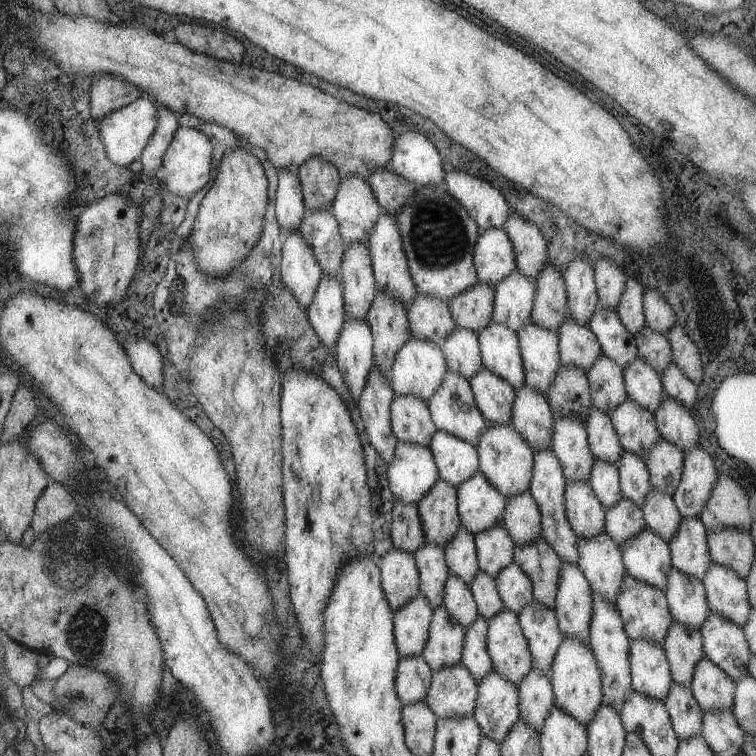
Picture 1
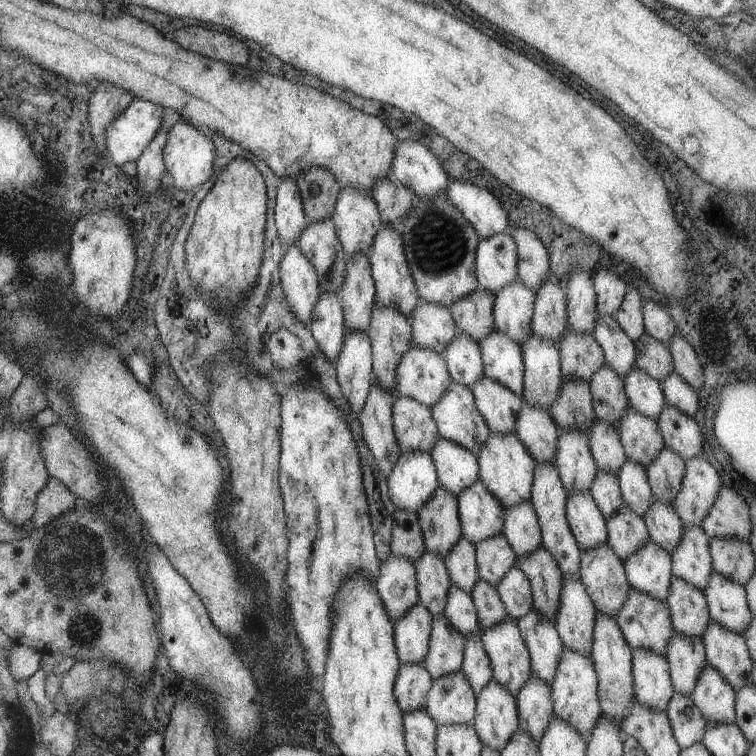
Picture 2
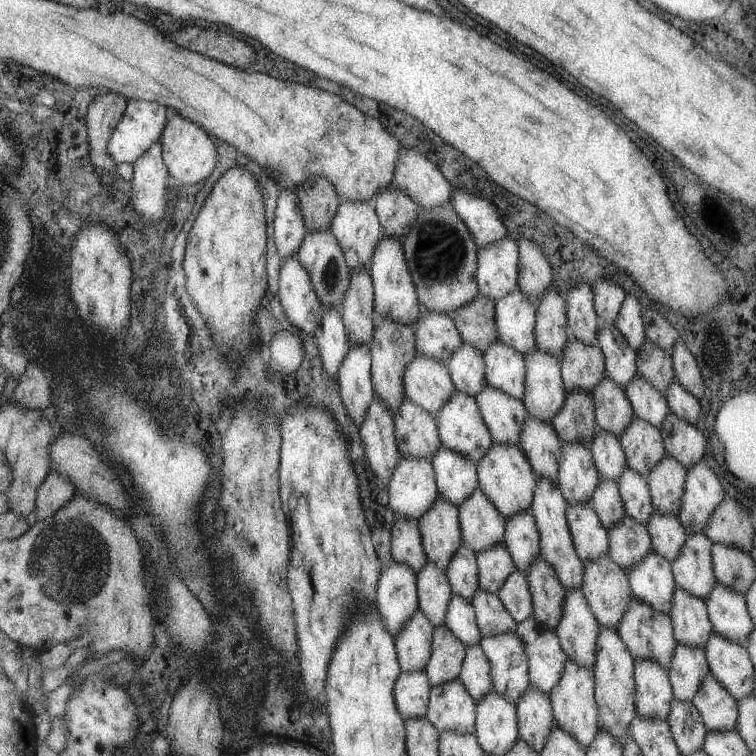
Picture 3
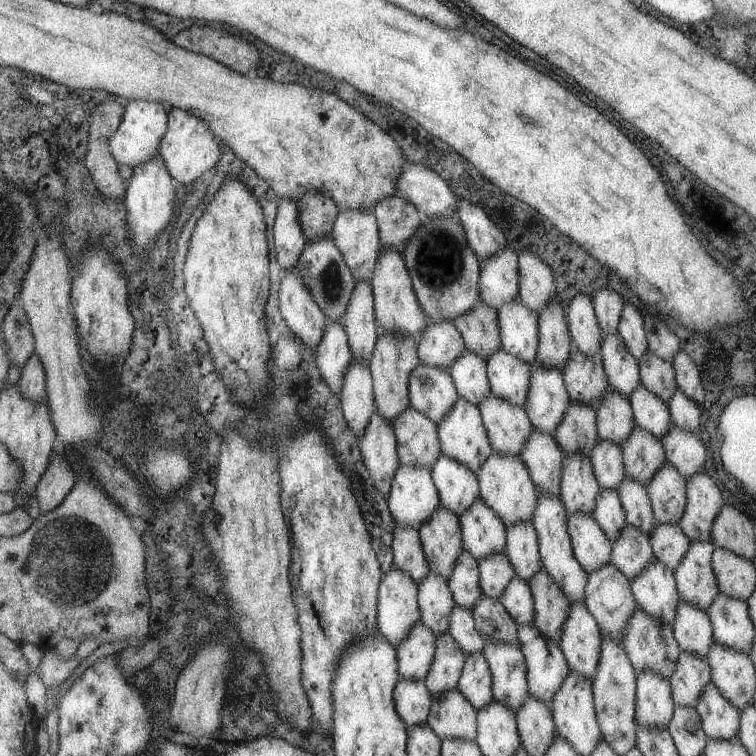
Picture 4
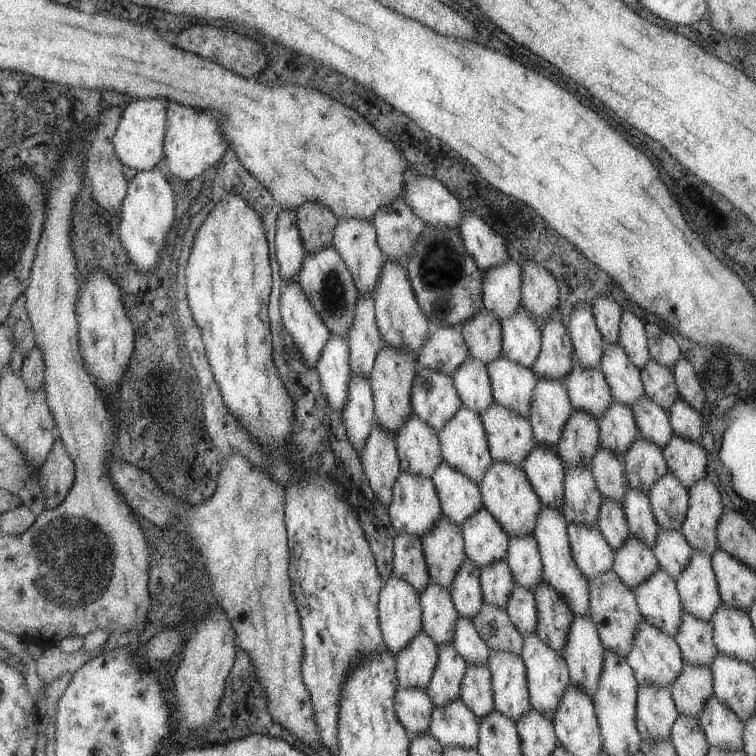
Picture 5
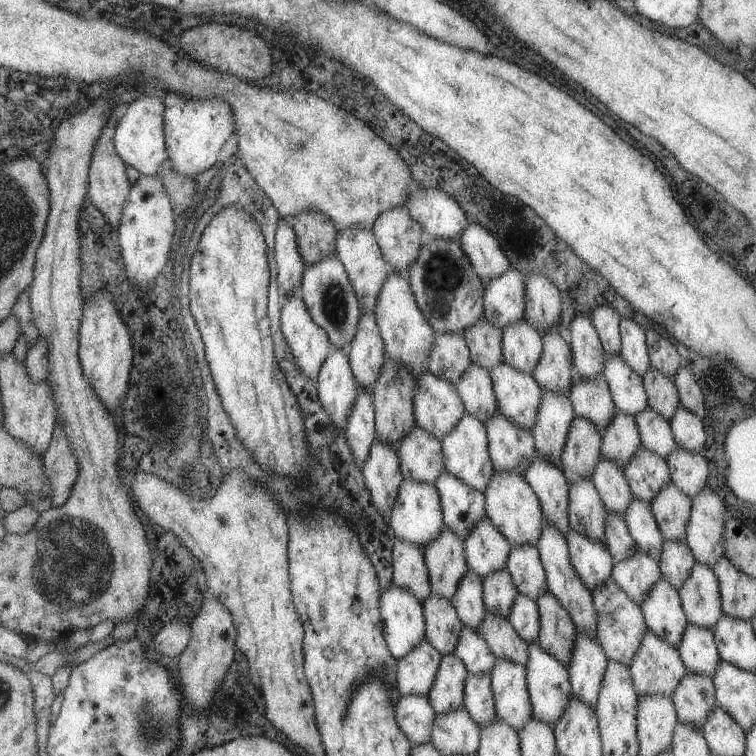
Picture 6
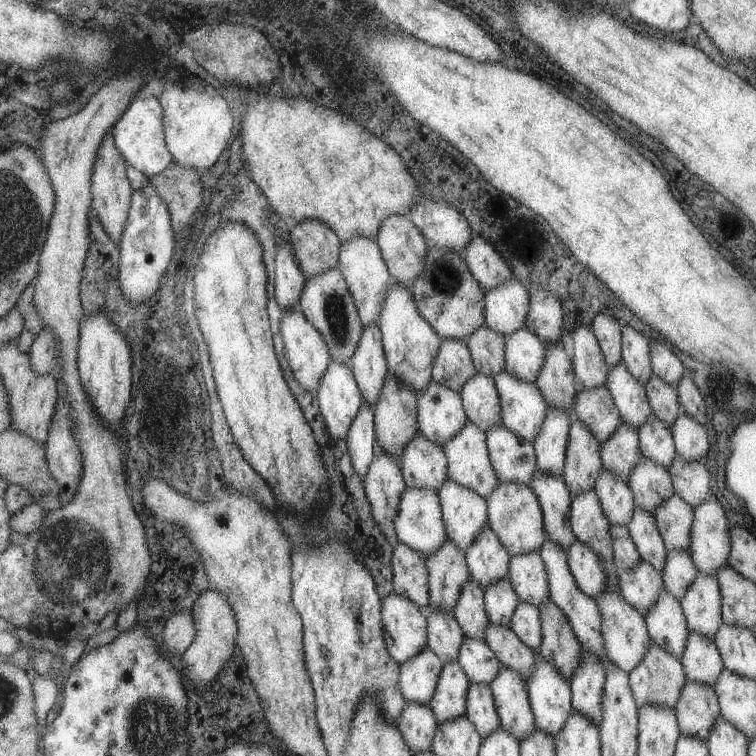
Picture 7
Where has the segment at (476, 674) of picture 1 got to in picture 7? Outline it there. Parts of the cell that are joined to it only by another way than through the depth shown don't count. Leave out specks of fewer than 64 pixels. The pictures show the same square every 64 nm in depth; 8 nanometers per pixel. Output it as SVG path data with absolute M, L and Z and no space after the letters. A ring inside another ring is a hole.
M469 682L465 694L465 706L467 719L475 726L481 739L487 738L491 732L499 728L499 718L489 686Z

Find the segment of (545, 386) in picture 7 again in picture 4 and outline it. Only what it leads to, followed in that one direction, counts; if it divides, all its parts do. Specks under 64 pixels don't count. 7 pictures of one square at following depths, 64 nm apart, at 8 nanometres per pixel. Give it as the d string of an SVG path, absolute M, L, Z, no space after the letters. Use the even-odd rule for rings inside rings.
M551 298L537 316L538 348L535 360L545 368L559 368L569 360L572 350L560 302Z

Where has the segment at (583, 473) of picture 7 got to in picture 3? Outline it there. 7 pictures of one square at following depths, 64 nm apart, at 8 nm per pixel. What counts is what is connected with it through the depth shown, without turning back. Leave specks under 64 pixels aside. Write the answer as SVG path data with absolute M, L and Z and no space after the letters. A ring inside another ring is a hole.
M565 392L563 406L551 418L550 423L560 442L581 442L583 446L590 445L597 430L593 404L589 392Z

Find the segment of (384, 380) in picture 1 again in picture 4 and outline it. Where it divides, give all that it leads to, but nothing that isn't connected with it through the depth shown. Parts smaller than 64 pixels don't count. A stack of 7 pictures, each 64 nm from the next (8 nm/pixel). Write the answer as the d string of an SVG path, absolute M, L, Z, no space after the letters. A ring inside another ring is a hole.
M373 406L369 422L358 442L361 458L371 476L373 486L383 496L388 496L393 474L400 463L392 424L377 412L377 406Z

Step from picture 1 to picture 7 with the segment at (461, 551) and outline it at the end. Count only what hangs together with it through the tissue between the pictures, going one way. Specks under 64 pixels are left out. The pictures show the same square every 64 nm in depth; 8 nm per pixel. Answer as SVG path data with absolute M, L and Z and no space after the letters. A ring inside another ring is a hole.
M467 578L467 582L461 586L457 604L453 606L452 612L464 638L483 639L488 617L484 608L481 586L471 578Z

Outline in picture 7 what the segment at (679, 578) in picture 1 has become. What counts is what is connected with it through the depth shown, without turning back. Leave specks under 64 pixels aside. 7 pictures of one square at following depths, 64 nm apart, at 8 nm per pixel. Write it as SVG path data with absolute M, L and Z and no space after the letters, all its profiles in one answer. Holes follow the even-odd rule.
M687 632L685 648L679 658L684 680L699 682L709 688L715 686L717 676L723 670L722 661L713 640L699 636L695 632Z

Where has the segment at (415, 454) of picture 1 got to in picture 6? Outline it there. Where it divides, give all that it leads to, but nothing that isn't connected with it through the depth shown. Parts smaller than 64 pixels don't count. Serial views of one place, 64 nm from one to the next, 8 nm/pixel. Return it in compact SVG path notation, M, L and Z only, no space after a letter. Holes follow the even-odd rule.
M402 478L399 488L397 488L393 508L391 508L389 526L396 539L411 542L419 548L425 548L429 542L433 542L444 526L439 496L434 485L429 482L413 482L413 480Z

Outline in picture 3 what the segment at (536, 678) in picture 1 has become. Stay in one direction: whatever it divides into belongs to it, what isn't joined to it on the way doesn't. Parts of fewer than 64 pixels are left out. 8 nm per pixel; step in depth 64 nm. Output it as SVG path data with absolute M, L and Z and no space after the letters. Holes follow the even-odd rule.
M529 684L519 696L516 722L519 739L539 753L554 726L548 695Z

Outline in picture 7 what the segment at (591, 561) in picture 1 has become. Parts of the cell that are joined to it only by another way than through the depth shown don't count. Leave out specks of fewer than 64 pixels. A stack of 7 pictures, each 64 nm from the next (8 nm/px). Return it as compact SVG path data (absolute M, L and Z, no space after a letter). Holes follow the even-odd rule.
M605 586L603 594L595 600L595 604L601 616L601 638L603 640L603 650L607 660L615 666L619 666L620 670L629 673L641 660L643 660L643 652L649 646L649 636L644 622L644 615L637 612L633 606L629 606L621 592L611 590Z

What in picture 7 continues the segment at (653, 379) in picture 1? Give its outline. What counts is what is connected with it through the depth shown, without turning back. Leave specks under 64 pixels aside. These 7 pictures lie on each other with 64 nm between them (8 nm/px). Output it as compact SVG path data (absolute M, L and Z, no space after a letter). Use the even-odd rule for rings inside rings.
M650 417L637 428L637 435L642 457L669 469L677 456L670 429L661 420Z

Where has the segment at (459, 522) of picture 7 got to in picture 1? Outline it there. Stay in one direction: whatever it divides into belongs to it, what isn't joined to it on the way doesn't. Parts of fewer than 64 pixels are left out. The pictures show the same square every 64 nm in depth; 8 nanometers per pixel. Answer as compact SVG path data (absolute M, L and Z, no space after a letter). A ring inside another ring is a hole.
M435 431L431 435L428 449L433 455L439 479L452 487L456 488L478 471L476 448L453 435Z

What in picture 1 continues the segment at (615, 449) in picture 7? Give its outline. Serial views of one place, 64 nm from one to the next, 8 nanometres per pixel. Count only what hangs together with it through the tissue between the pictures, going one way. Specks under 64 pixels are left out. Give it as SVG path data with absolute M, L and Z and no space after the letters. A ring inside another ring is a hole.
M601 355L586 372L591 407L609 415L626 398L622 370L609 357Z

